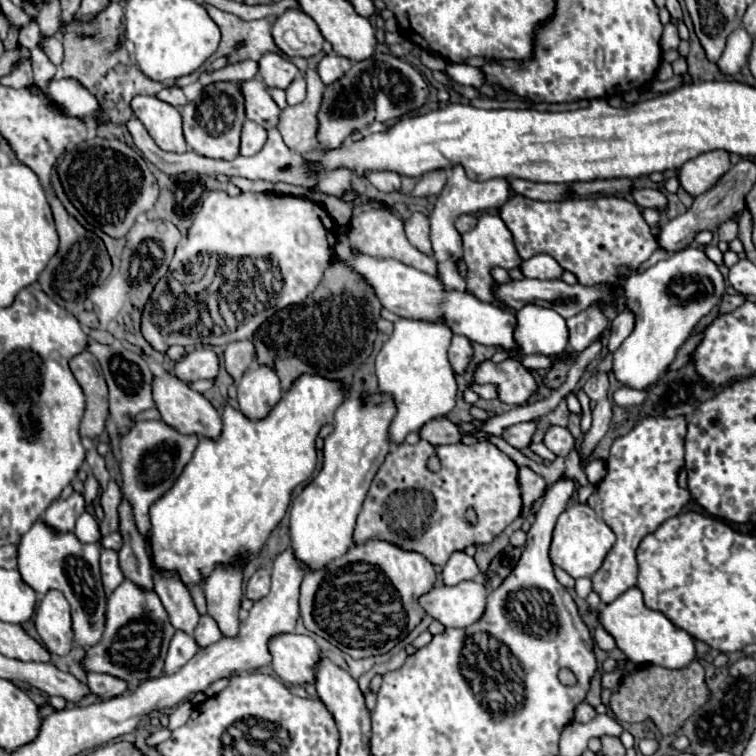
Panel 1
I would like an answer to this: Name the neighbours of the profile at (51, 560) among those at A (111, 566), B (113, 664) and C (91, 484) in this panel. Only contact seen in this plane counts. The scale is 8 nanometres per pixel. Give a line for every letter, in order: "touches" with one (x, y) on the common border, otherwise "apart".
A: touches (100, 574)
B: touches (103, 626)
C: apart

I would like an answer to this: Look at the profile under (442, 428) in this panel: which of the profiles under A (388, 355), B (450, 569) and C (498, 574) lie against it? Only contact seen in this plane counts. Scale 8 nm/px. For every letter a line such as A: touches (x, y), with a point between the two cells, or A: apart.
A: touches (431, 419)
B: apart
C: apart

